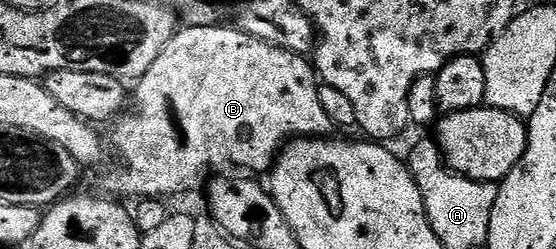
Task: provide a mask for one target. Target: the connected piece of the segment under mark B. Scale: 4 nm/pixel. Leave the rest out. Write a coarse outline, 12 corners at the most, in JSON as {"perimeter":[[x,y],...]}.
{"perimeter":[[178,29],[112,123],[113,196],[272,171],[333,122],[302,55]]}

